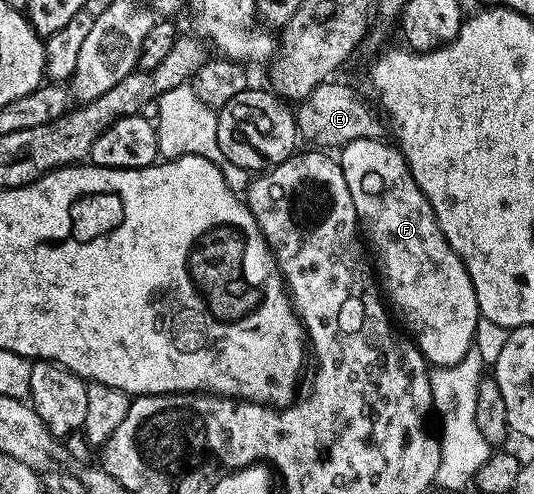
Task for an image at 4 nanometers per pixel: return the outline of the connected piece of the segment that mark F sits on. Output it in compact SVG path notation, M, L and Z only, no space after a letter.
M375 138L342 145L340 163L344 182L348 182L348 194L352 194L361 235L370 232L365 243L374 240L370 248L378 248L378 252L382 252L382 264L386 264L386 280L380 284L380 288L389 307L398 311L403 326L407 328L405 331L418 345L429 365L452 366L474 347L474 331L480 319L476 290L464 262L454 253L452 246L448 246L430 203L412 178L406 159L393 143L385 144L384 141Z

